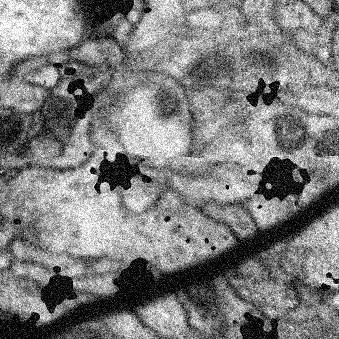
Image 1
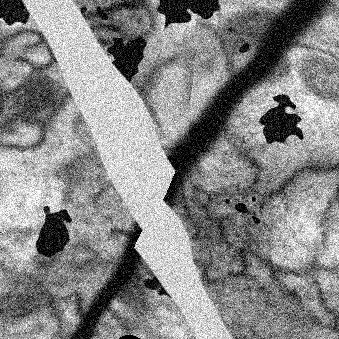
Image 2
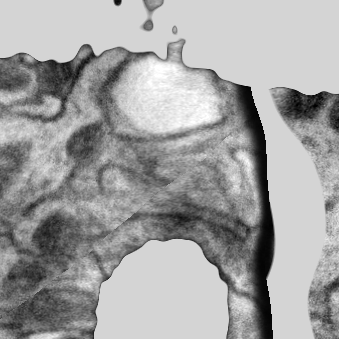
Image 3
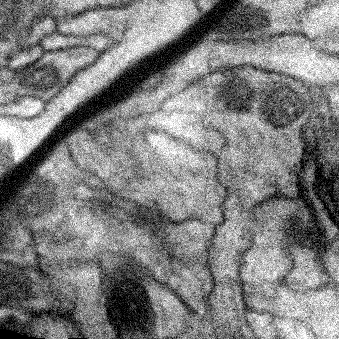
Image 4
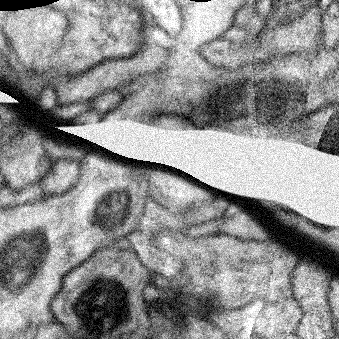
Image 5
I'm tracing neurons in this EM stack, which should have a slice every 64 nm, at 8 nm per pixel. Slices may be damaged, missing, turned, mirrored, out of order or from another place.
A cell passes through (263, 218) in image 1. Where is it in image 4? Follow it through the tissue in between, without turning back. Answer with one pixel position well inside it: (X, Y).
(186, 184)

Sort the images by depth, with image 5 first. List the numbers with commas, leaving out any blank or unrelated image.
5, 4, 3, 2, 1

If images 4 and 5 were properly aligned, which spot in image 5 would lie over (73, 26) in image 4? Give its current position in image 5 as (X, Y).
(75, 91)

